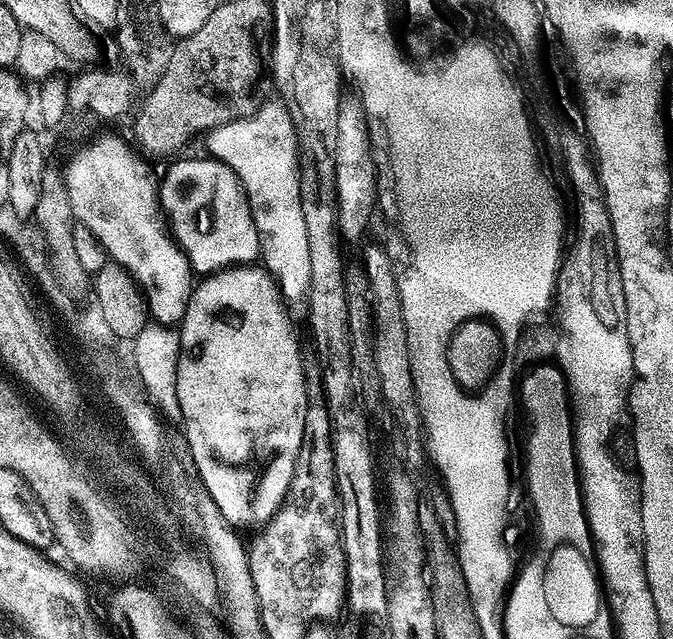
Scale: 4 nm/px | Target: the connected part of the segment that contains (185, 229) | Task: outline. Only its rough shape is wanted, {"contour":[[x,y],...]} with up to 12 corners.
{"contour":[[176,158],[160,210],[193,273],[248,266],[260,239],[221,160]]}

